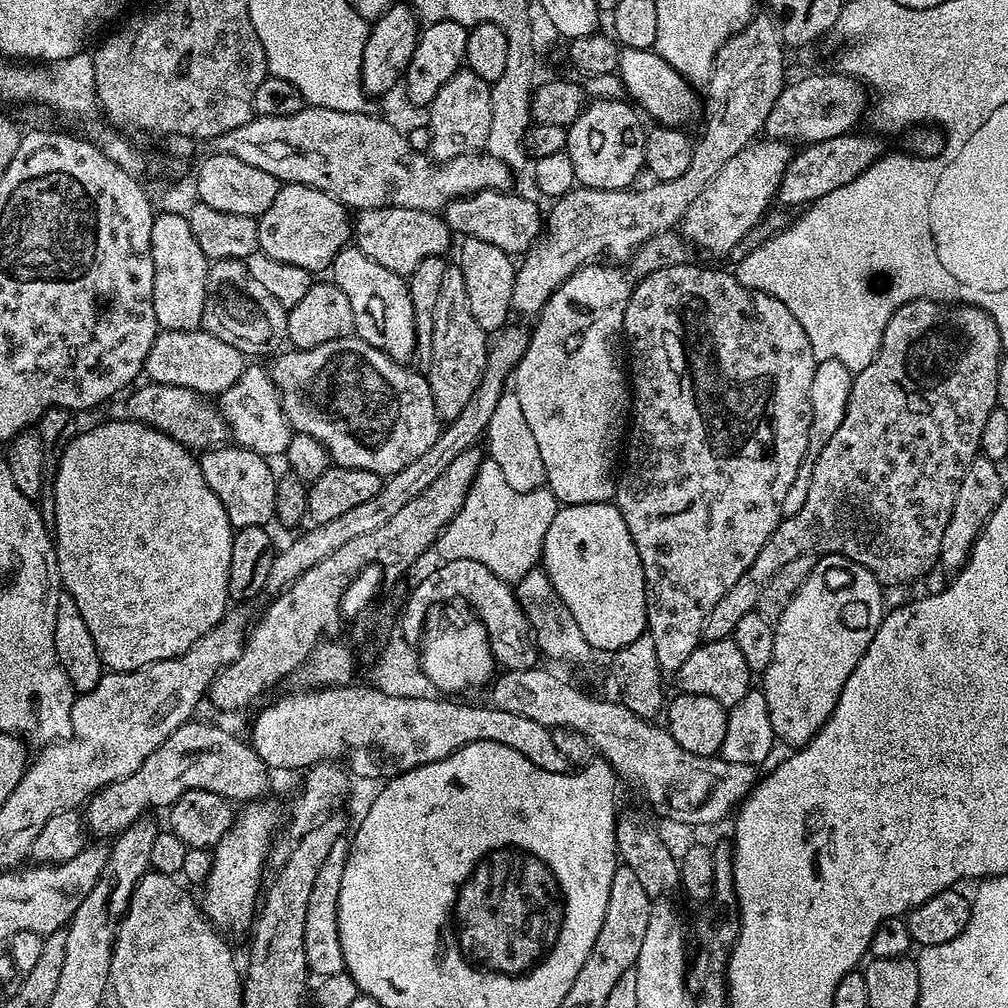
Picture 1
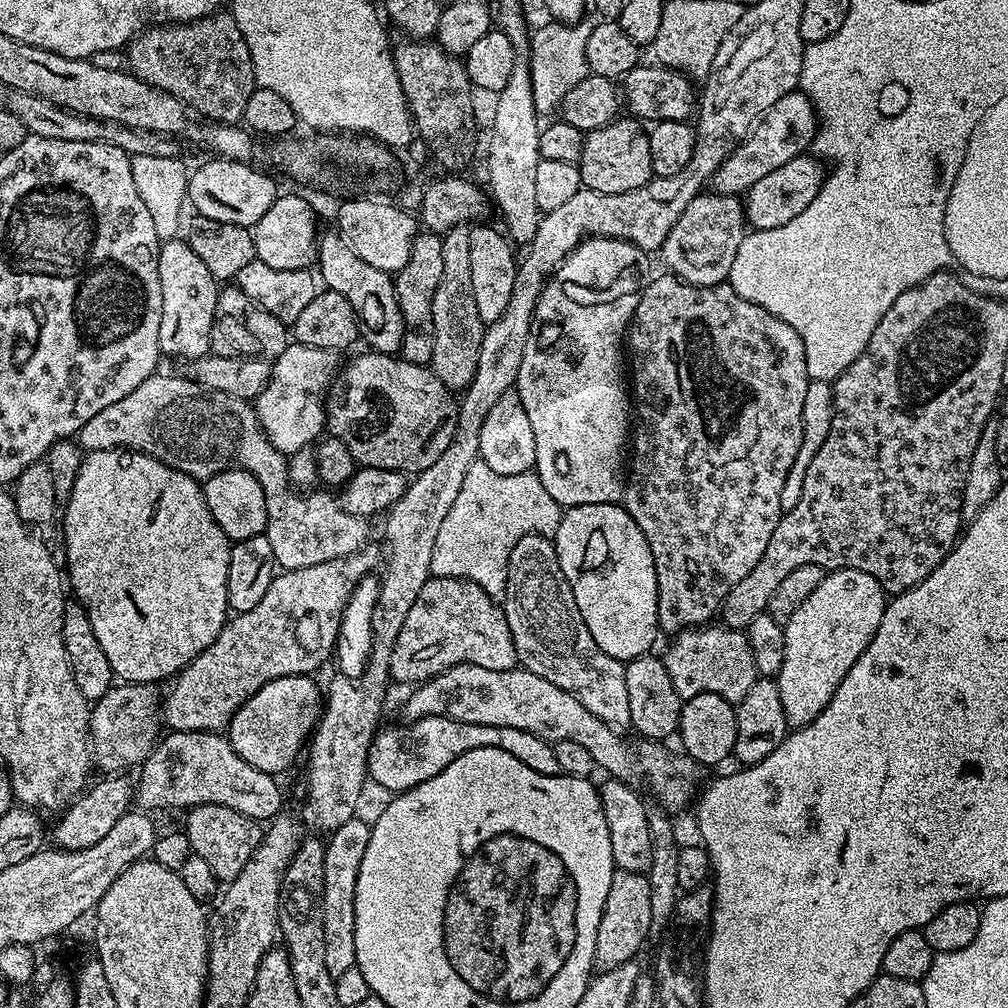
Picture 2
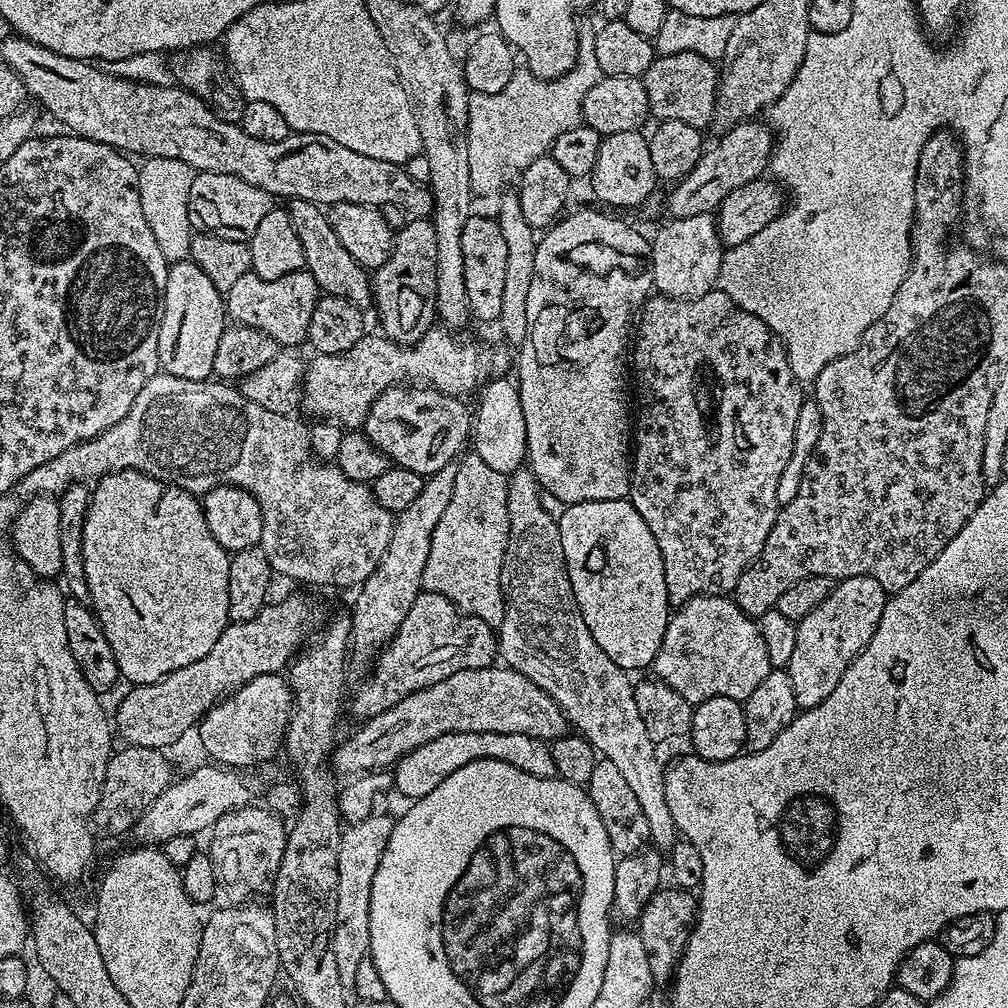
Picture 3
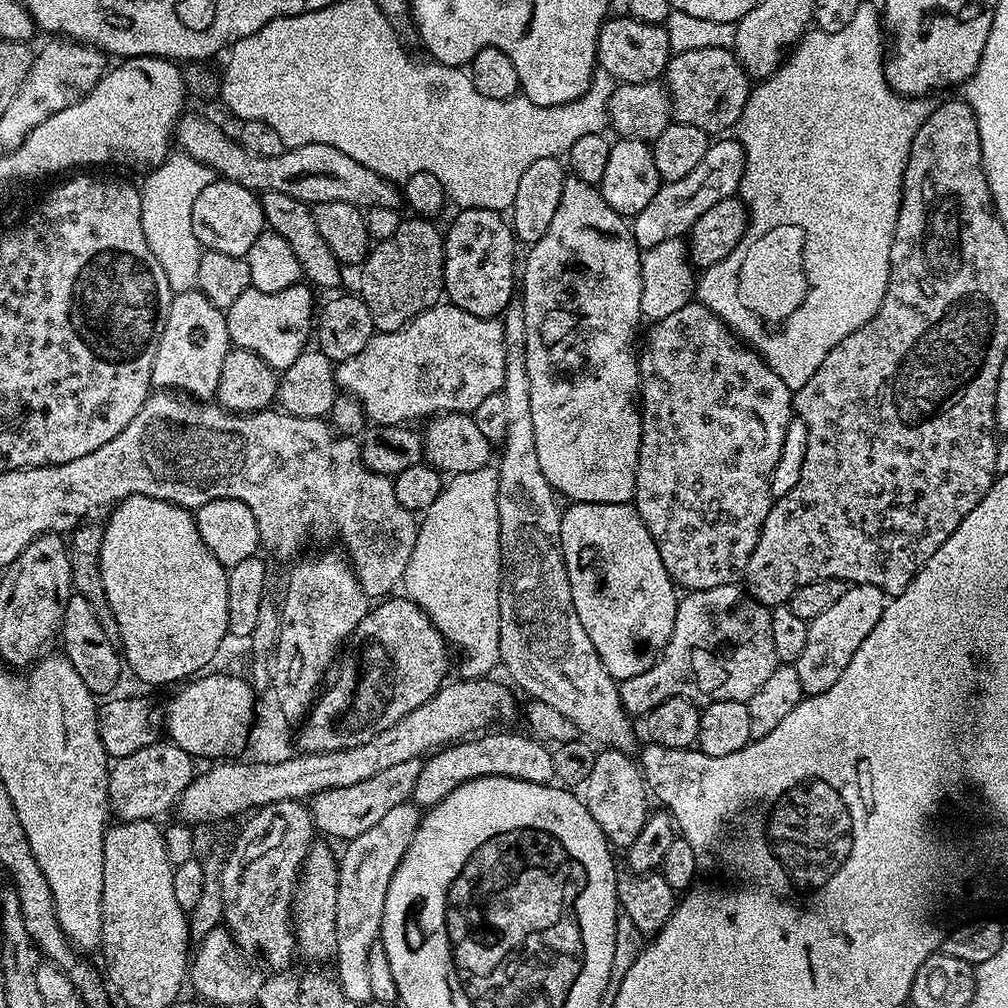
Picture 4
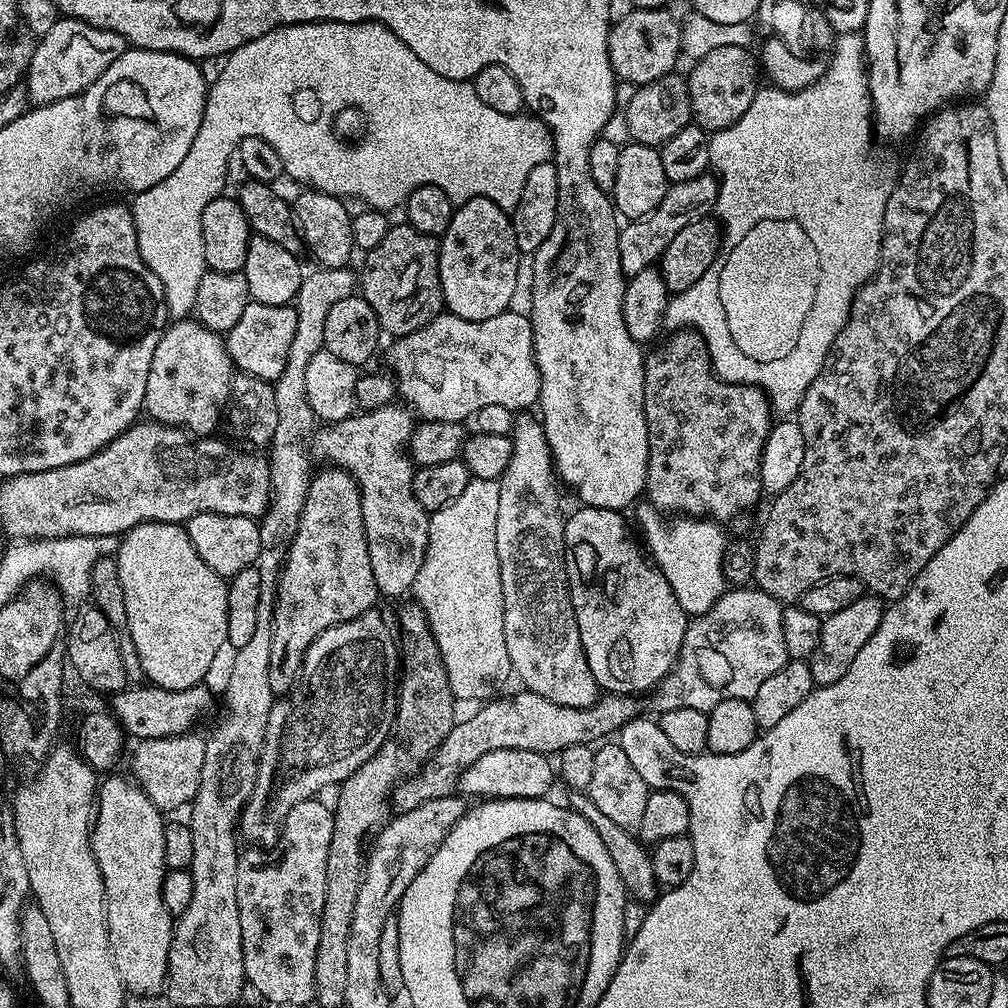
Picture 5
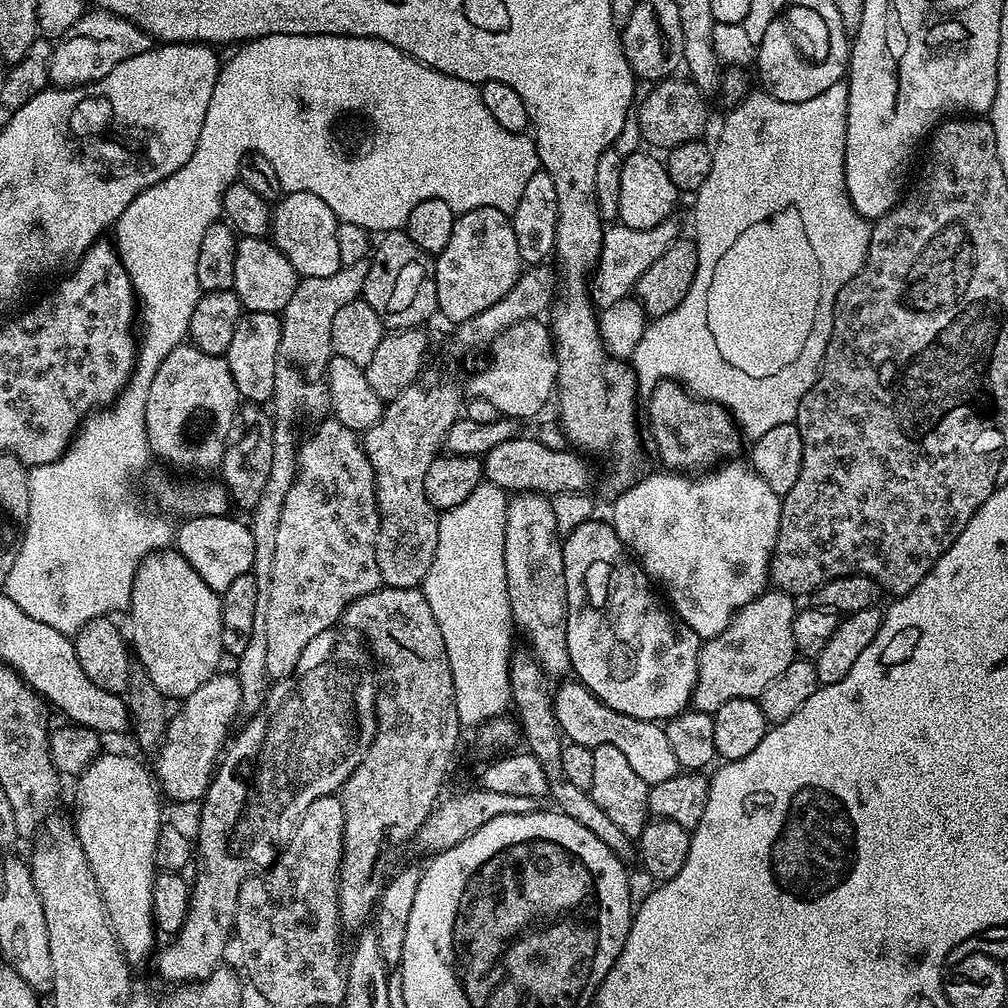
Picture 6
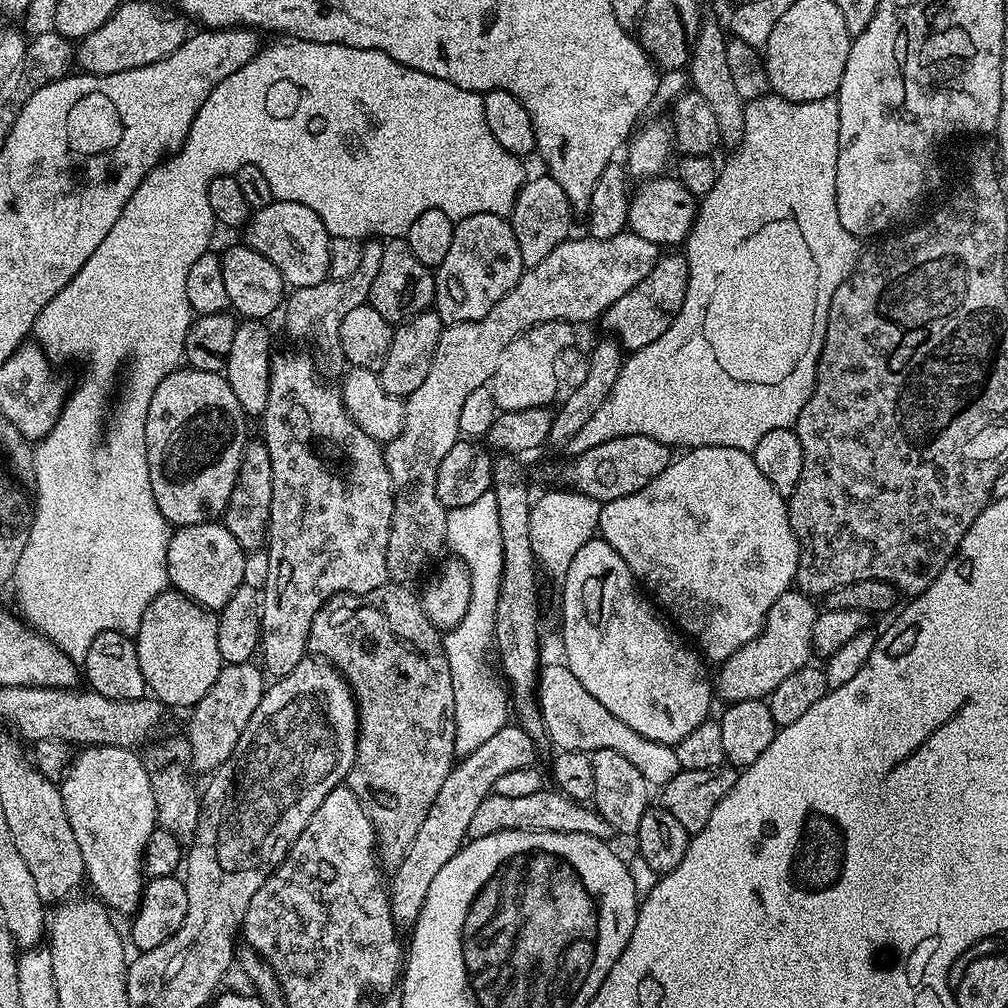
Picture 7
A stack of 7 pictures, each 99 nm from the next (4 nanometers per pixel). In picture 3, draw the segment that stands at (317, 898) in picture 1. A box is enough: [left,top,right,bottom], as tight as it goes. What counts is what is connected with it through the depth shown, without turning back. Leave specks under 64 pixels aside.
[332,811,393,986]

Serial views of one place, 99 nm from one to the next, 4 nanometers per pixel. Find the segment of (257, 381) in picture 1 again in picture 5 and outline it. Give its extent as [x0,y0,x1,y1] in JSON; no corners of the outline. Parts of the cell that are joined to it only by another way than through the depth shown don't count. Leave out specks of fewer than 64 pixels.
[388,310,540,424]

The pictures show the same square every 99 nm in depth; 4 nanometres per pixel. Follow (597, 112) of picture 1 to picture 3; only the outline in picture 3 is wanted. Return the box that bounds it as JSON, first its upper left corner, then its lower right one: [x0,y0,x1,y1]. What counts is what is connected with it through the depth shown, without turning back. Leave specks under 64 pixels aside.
[590,130,658,210]

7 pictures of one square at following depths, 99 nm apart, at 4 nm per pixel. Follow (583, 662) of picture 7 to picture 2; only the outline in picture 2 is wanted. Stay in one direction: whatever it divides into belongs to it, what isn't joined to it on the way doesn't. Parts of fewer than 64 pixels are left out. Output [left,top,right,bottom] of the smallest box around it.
[554,503,658,662]

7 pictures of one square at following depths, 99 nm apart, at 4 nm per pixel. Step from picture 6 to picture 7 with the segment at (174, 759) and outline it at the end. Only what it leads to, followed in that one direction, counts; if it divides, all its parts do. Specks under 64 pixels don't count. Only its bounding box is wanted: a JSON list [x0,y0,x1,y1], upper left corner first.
[186,663,266,774]

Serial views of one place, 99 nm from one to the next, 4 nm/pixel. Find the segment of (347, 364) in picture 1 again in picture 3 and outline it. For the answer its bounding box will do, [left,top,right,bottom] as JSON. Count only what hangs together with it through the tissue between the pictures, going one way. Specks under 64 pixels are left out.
[362,388,474,478]

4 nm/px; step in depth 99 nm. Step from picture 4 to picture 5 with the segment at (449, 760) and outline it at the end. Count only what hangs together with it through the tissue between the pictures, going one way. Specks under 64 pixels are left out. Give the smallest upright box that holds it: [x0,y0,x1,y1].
[456,750,558,800]

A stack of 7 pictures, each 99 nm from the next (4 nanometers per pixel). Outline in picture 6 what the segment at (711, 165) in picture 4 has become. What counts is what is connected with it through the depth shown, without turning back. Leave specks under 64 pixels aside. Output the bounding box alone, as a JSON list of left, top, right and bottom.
[590,218,678,309]

